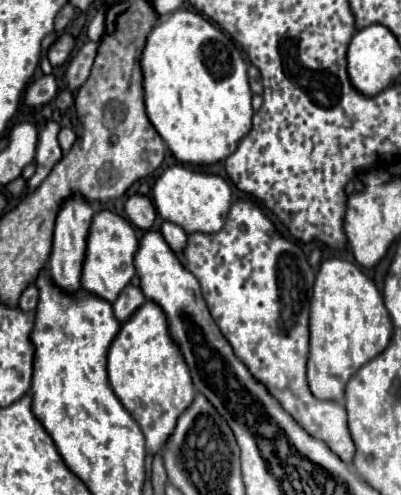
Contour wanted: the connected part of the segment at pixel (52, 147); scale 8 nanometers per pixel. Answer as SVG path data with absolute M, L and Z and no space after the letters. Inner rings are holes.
M47 122L41 130L39 130L39 142L37 142L37 156L35 156L35 166L37 172L33 174L33 178L27 182L29 190L35 190L45 178L47 174L53 170L53 166L63 158L63 152L59 148L57 142L57 134L59 134L59 124L57 122Z

